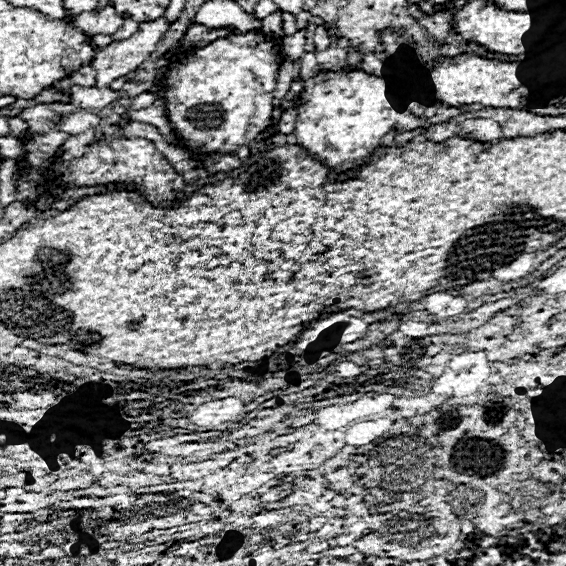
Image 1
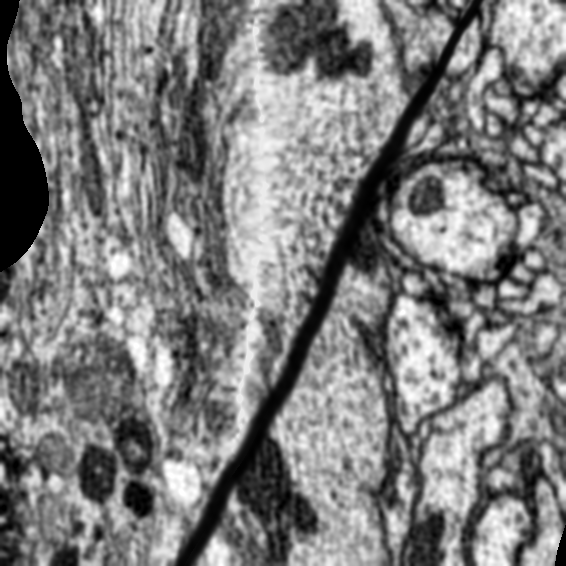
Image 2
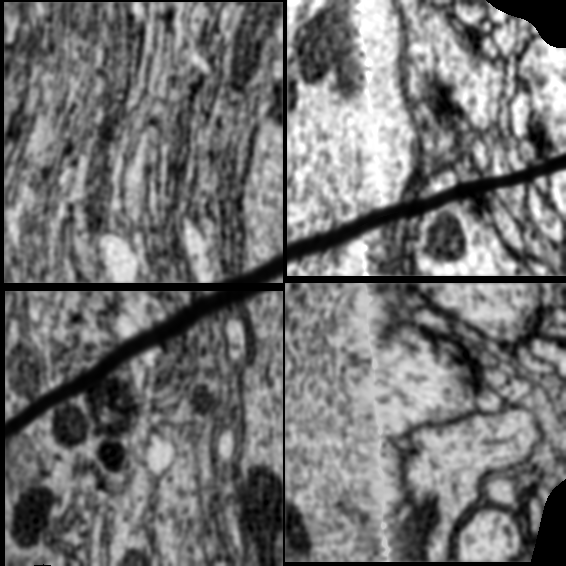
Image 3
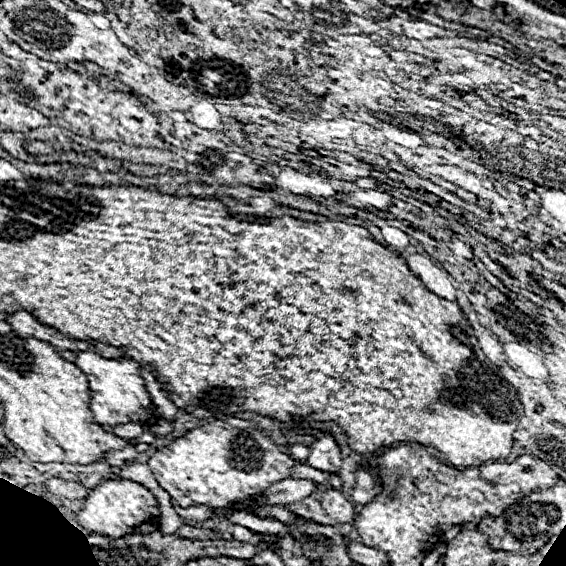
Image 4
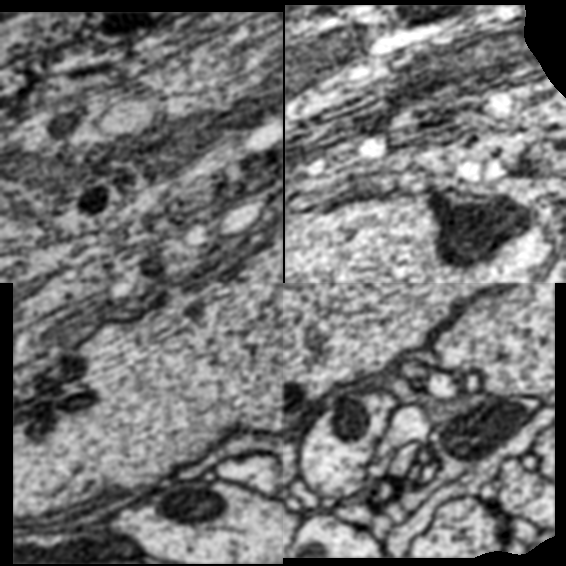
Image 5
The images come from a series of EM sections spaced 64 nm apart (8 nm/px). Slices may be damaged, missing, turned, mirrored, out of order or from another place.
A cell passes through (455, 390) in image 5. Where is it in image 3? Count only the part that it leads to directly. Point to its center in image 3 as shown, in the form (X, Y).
(479, 155)

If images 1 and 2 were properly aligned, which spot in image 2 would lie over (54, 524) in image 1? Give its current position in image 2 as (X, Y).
(82, 27)

